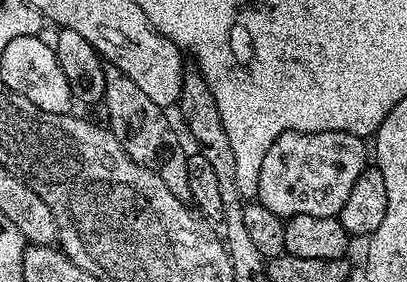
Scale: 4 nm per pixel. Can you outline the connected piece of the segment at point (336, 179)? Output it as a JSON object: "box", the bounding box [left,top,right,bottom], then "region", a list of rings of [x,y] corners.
{"box":[256,130,370,220],"region":[[[287,130],[274,144],[270,144],[270,152],[262,159],[262,172],[258,176],[256,193],[258,200],[270,212],[280,215],[287,220],[295,214],[306,216],[326,216],[335,218],[339,215],[342,204],[350,197],[350,188],[354,188],[354,180],[358,180],[360,173],[370,162],[370,150],[364,147],[365,139],[359,134],[350,132],[334,132],[333,130],[319,130],[306,133],[304,130]]]}

